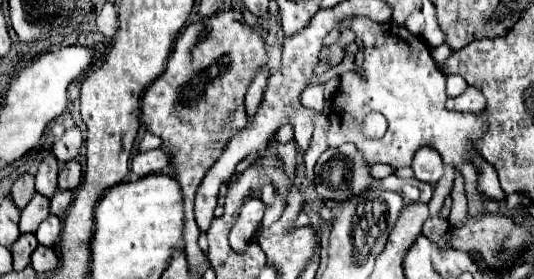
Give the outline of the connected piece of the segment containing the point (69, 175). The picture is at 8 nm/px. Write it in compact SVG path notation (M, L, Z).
M69 161L63 165L59 173L59 189L61 191L73 191L81 183L81 165L77 161Z

